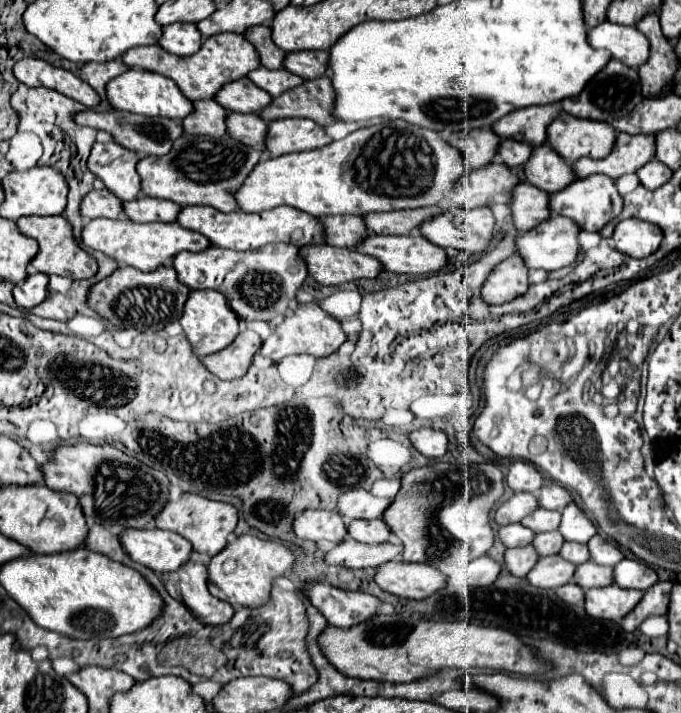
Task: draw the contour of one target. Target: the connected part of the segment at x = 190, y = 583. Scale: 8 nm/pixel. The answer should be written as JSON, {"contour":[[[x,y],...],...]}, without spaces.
{"contour":[[[187,562],[179,570],[165,574],[165,588],[169,596],[185,602],[189,612],[203,624],[219,626],[231,620],[233,606],[217,600],[207,590],[207,566],[199,562]]]}

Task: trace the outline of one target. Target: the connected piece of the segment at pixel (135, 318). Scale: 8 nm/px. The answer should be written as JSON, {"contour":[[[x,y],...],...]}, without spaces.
{"contour":[[[121,266],[109,278],[97,282],[89,292],[89,306],[117,328],[137,328],[143,332],[163,330],[183,314],[183,304],[189,298],[189,288],[177,280],[173,266],[161,266],[155,272]]]}

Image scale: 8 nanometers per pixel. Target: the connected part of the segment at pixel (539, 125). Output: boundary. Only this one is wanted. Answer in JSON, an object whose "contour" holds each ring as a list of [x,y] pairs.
{"contour":[[[555,104],[521,108],[503,116],[493,126],[493,132],[501,138],[511,138],[528,142],[533,146],[541,146],[545,142],[545,128],[549,126],[549,120],[553,120],[553,116],[559,116]]]}

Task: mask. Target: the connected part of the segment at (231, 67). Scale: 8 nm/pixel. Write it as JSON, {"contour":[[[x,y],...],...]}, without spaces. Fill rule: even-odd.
{"contour":[[[221,34],[221,36],[211,36],[205,40],[201,50],[193,56],[175,56],[163,50],[161,46],[149,46],[149,48],[133,48],[123,54],[123,62],[131,68],[143,68],[149,72],[163,74],[171,80],[175,80],[181,88],[181,92],[189,100],[205,100],[205,98],[215,98],[215,94],[225,86],[227,82],[239,80],[247,76],[251,70],[259,68],[259,54],[255,46],[245,38],[245,36],[233,36],[233,34]]]}

